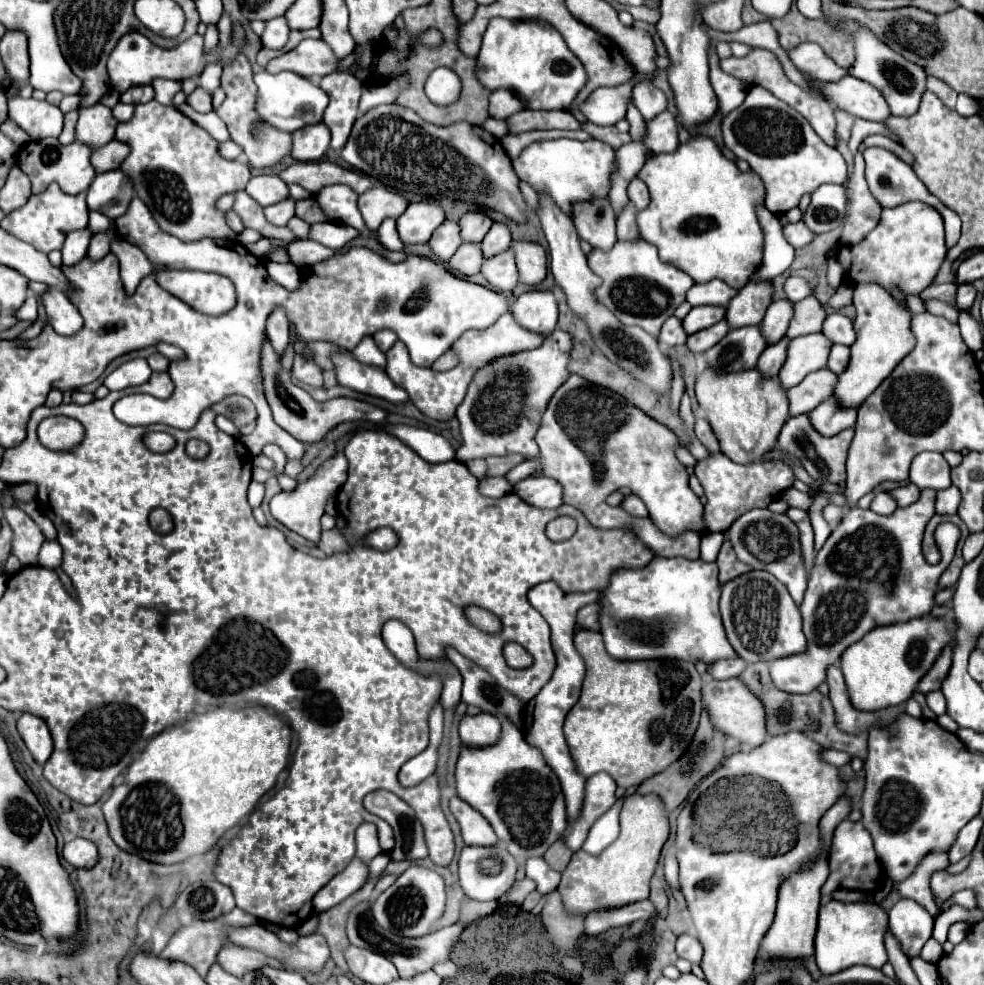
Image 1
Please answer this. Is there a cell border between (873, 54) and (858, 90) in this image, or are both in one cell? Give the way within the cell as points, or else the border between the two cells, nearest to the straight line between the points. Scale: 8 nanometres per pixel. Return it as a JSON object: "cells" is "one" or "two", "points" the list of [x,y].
{"cells":"two","points":[[848,75],[855,76],[855,78],[860,78],[876,86],[877,90],[885,97],[892,115]]}

